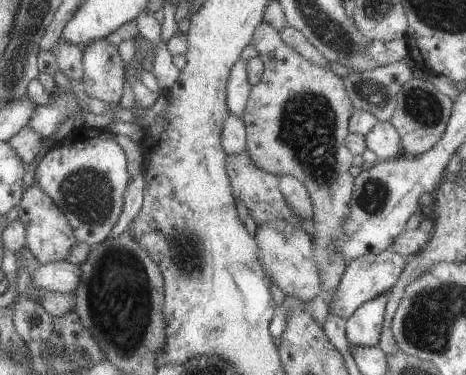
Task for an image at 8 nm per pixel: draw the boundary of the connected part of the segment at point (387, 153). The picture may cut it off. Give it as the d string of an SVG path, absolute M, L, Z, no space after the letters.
M377 121L364 137L364 144L377 156L377 161L386 161L402 154L399 136L388 121Z

